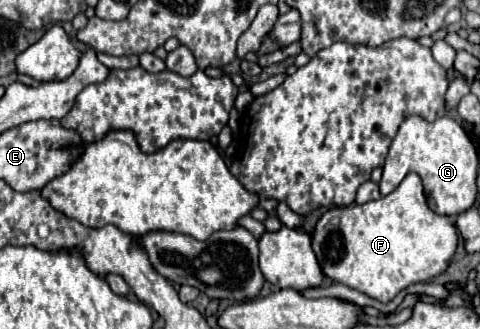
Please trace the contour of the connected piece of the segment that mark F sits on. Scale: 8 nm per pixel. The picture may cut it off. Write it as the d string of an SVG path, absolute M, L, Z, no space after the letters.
M410 172L394 192L380 200L336 206L322 214L312 234L312 248L330 280L390 302L410 284L446 272L458 248L458 230L448 218L430 210L420 176Z

